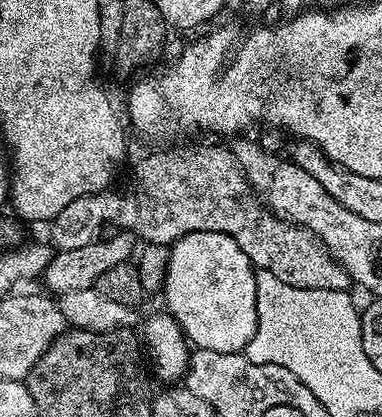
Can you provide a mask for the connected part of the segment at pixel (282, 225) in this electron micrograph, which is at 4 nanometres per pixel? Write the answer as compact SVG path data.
M199 143L196 147L179 147L176 151L159 151L136 165L135 176L124 191L115 190L98 191L77 197L77 201L69 201L69 205L65 205L65 209L61 209L61 213L50 220L50 246L56 252L81 249L93 242L93 232L104 225L122 229L147 243L160 245L170 245L189 233L225 233L233 237L241 249L245 249L245 257L249 257L252 267L273 273L273 277L277 277L277 281L285 281L285 285L293 285L297 289L334 291L347 291L352 286L347 270L332 257L315 235L304 227L298 227L296 223L290 223L288 219L280 219L263 206L259 196L247 184L247 178L243 176L235 159L234 150L227 148L226 151L211 143Z

